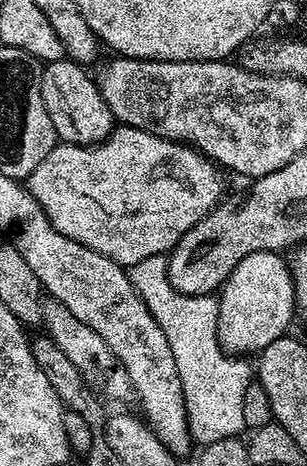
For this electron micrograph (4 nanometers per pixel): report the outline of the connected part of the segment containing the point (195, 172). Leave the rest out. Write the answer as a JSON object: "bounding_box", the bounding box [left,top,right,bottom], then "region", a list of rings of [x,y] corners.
{"bounding_box":[28,124,223,267],"region":[[[119,124],[110,132],[109,137],[99,141],[96,145],[55,143],[52,151],[48,151],[48,155],[44,155],[44,159],[40,159],[38,166],[31,171],[28,188],[32,199],[36,199],[36,203],[40,203],[44,215],[48,215],[48,219],[52,223],[52,227],[56,227],[56,231],[60,231],[62,235],[68,235],[68,239],[76,239],[76,243],[84,243],[84,247],[92,247],[92,251],[100,251],[100,255],[108,255],[108,259],[112,259],[117,265],[129,267],[140,263],[140,259],[148,259],[148,255],[169,254],[174,244],[193,225],[200,223],[200,219],[204,219],[204,215],[208,215],[211,209],[223,200],[221,172],[223,173],[223,170],[215,162],[194,147],[176,141],[166,141],[163,137],[157,137],[131,125]]]}

